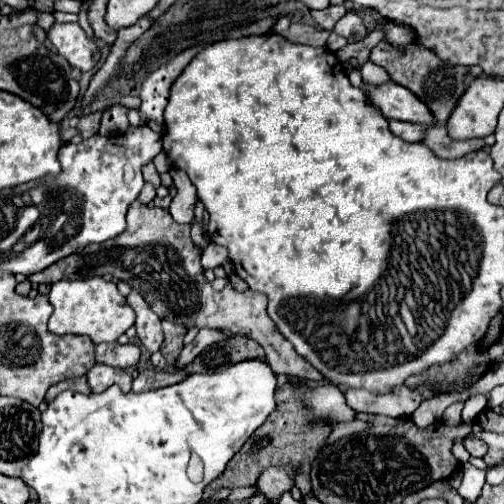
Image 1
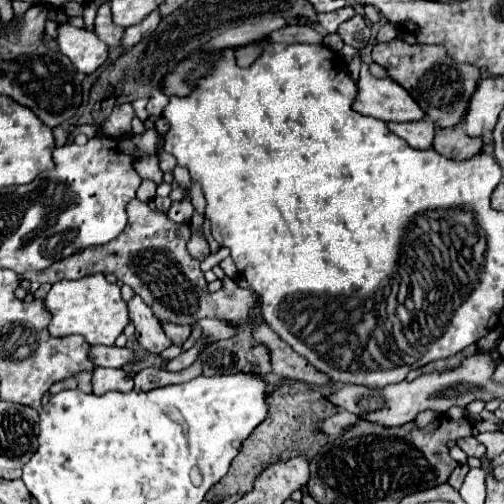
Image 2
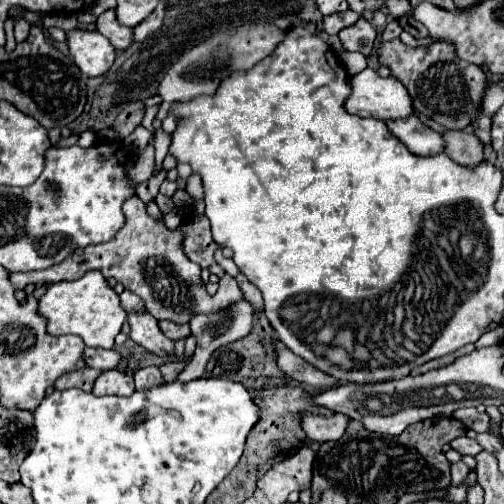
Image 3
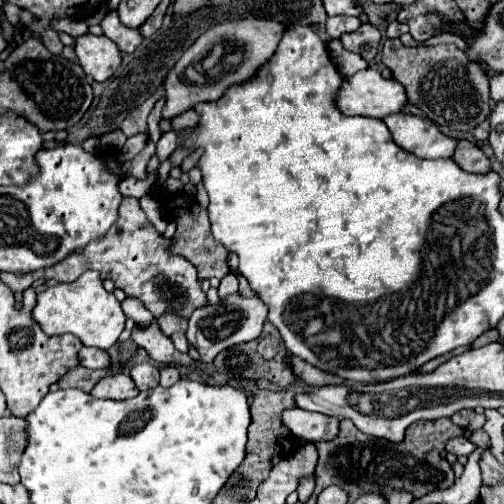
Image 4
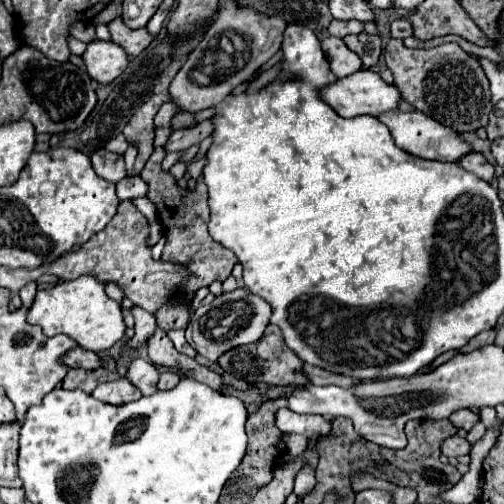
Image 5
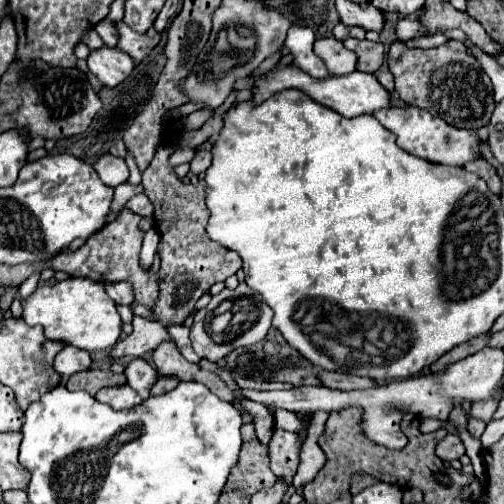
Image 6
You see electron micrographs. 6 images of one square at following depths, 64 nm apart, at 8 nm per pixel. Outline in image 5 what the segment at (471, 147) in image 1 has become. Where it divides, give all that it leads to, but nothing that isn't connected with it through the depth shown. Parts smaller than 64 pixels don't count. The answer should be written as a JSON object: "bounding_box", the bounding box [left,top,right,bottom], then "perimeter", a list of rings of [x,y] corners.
{"bounding_box":[460,152,494,182],"perimeter":[[[470,152],[468,156],[464,156],[460,160],[460,166],[472,174],[476,174],[478,178],[482,180],[488,180],[488,182],[494,182],[494,166],[486,162],[486,158],[478,152]]]}

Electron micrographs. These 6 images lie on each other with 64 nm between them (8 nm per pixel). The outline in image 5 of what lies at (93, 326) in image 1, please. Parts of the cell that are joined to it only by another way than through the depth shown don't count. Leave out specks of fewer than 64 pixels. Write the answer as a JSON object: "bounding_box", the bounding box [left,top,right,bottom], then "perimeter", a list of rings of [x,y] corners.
{"bounding_box":[26,274,126,352],"perimeter":[[[88,274],[76,280],[60,282],[48,290],[38,290],[26,320],[30,324],[40,324],[48,338],[56,334],[66,334],[78,346],[92,352],[102,352],[112,348],[124,336],[124,330],[126,330],[120,304],[108,298],[104,292],[104,284]]]}

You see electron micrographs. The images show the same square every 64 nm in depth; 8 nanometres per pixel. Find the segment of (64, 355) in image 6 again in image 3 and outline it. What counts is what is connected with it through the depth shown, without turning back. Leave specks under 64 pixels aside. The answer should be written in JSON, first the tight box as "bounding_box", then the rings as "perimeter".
{"bounding_box":[84,348,120,370],"perimeter":[[[86,348],[84,350],[84,362],[90,368],[98,370],[112,370],[120,362],[120,354],[116,350],[104,350],[104,348]]]}

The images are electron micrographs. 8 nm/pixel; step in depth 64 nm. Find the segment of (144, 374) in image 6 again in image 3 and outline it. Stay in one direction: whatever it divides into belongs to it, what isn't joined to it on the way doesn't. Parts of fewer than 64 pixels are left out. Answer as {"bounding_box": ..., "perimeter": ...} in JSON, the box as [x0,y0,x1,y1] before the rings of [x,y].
{"bounding_box":[134,366,162,390],"perimeter":[[[146,366],[146,368],[136,370],[134,380],[136,380],[136,390],[148,390],[152,386],[162,384],[162,376],[156,366]]]}

